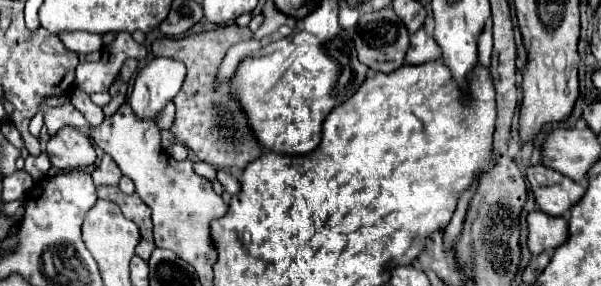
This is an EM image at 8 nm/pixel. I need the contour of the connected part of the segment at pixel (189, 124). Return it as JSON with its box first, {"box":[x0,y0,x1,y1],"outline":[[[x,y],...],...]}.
{"box":[153,24,263,170],"outline":[[[227,24],[215,30],[205,30],[199,34],[191,34],[179,40],[173,38],[159,38],[153,42],[153,54],[173,58],[185,64],[187,78],[183,82],[181,92],[173,98],[177,106],[177,116],[171,132],[175,138],[191,148],[199,160],[213,164],[217,168],[239,168],[243,170],[251,160],[259,158],[263,154],[263,148],[259,140],[255,138],[249,120],[245,116],[245,110],[237,102],[237,98],[231,94],[231,80],[223,80],[215,88],[217,70],[221,66],[221,60],[225,58],[229,46],[249,40],[251,30],[241,28],[237,24]]]}

